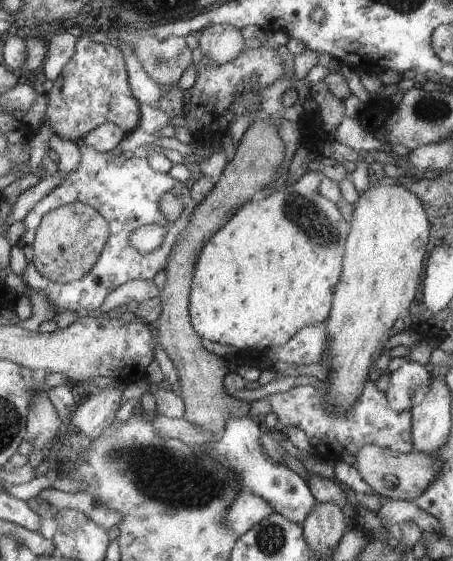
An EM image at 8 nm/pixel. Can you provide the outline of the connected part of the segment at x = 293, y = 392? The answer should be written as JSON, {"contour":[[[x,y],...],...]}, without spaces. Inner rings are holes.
{"contour":[[[373,380],[365,382],[363,394],[359,396],[355,408],[347,412],[347,418],[341,418],[329,406],[327,396],[321,389],[310,385],[299,385],[285,392],[269,394],[249,404],[251,404],[249,417],[256,418],[259,414],[273,412],[278,417],[280,428],[291,426],[303,430],[309,438],[314,456],[326,462],[338,460],[343,454],[355,456],[358,450],[367,445],[390,448],[400,453],[409,453],[415,449],[412,439],[412,414],[395,412],[390,407],[387,393],[381,392]]]}

